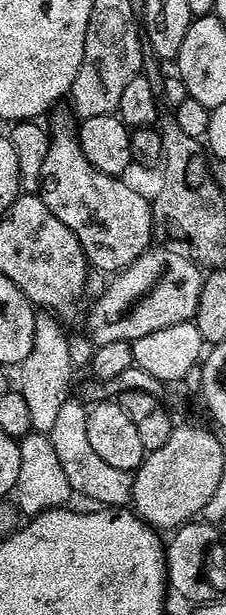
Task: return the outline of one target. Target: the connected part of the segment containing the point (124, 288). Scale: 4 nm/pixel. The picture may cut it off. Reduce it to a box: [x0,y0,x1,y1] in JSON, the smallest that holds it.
[86,245,204,347]

